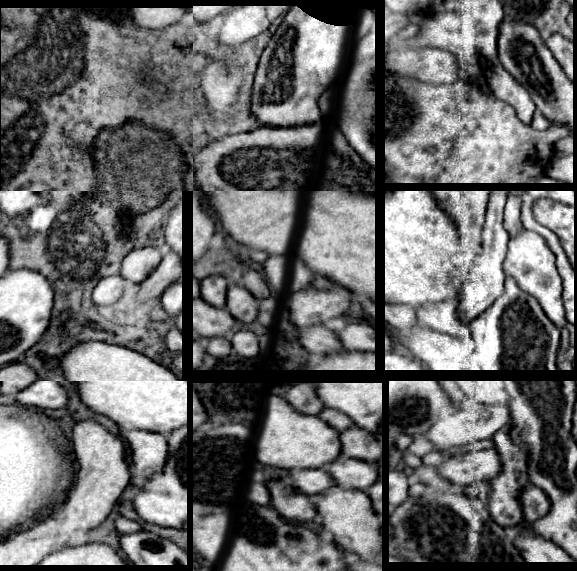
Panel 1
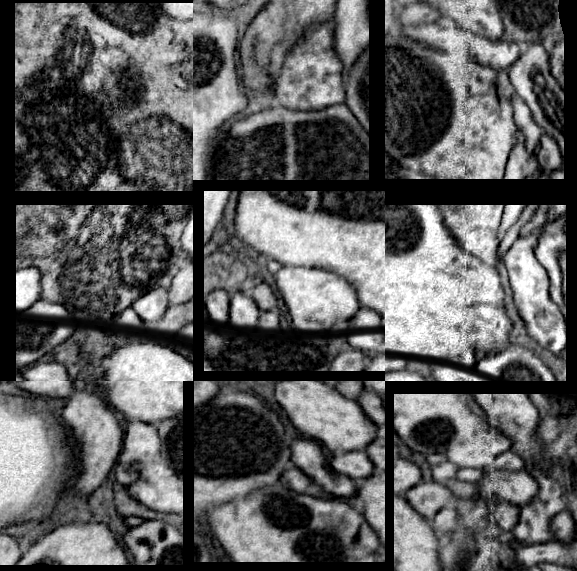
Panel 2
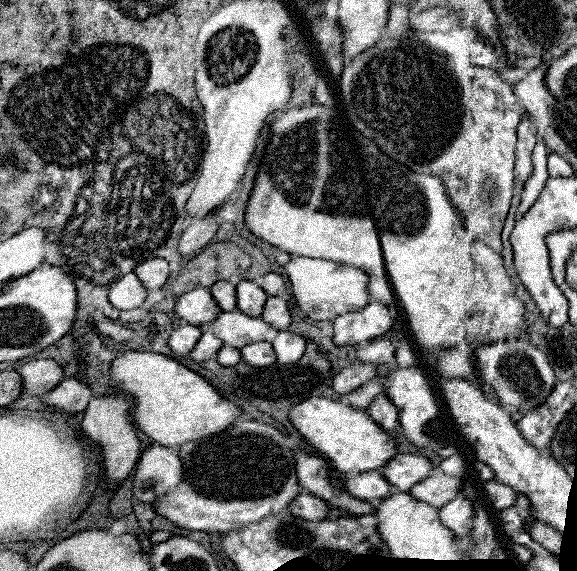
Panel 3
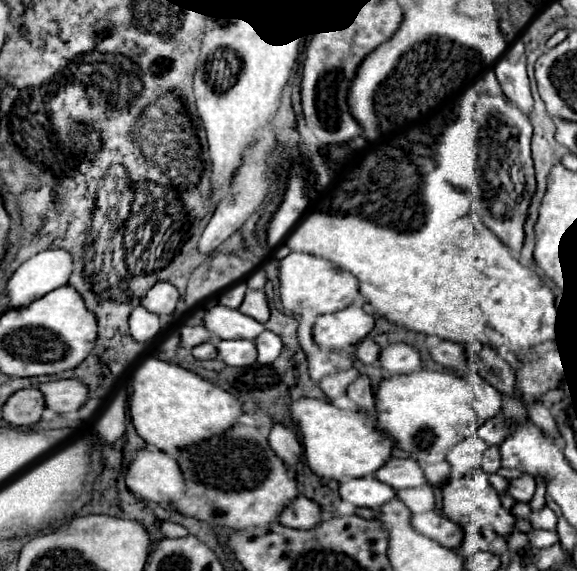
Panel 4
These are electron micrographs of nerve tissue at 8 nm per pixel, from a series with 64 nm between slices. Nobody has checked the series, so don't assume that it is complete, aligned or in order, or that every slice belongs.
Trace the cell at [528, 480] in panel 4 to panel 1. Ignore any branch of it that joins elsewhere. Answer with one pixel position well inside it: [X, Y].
[483, 465]

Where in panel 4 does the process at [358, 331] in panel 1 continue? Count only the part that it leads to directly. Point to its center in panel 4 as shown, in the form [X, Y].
[398, 358]

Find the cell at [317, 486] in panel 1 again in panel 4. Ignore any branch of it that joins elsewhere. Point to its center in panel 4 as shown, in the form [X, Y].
[362, 492]

